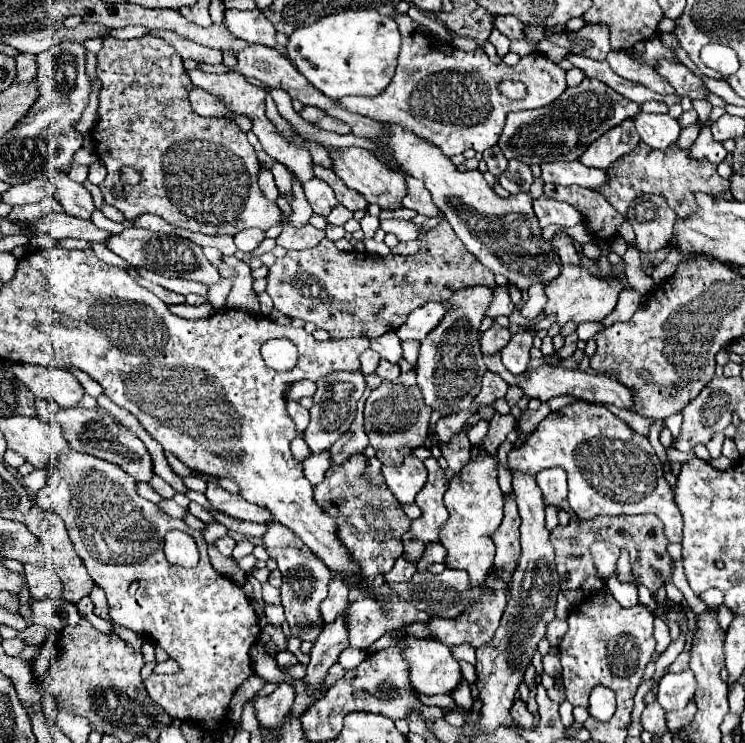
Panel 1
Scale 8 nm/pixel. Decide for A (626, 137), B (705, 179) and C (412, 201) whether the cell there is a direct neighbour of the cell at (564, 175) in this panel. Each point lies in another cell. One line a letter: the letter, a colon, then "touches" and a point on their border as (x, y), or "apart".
A: touches (591, 166)
B: touches (606, 182)
C: apart

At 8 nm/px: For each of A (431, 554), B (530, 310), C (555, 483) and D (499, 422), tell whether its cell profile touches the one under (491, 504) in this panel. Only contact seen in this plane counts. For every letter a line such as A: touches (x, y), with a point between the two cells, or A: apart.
A: touches (445, 550)
B: apart
C: apart
D: touches (489, 453)

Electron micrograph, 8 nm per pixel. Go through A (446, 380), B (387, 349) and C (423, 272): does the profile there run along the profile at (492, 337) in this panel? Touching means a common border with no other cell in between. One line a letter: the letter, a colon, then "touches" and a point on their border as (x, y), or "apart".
A: touches (480, 344)
B: apart
C: apart

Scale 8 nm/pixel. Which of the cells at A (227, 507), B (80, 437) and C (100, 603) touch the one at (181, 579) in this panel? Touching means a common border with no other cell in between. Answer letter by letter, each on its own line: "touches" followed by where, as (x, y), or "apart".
A: apart
B: touches (108, 461)
C: touches (107, 599)

